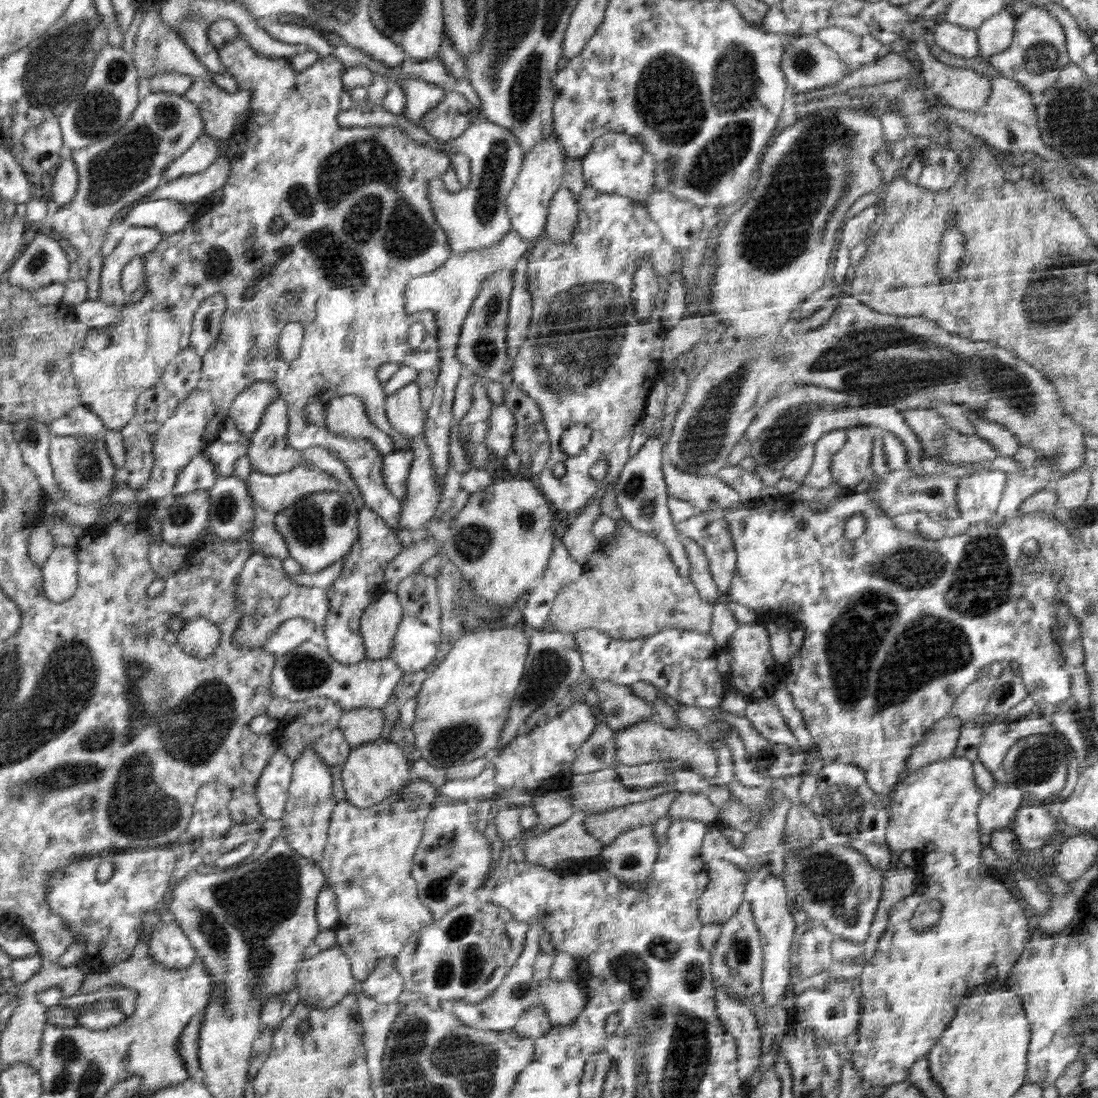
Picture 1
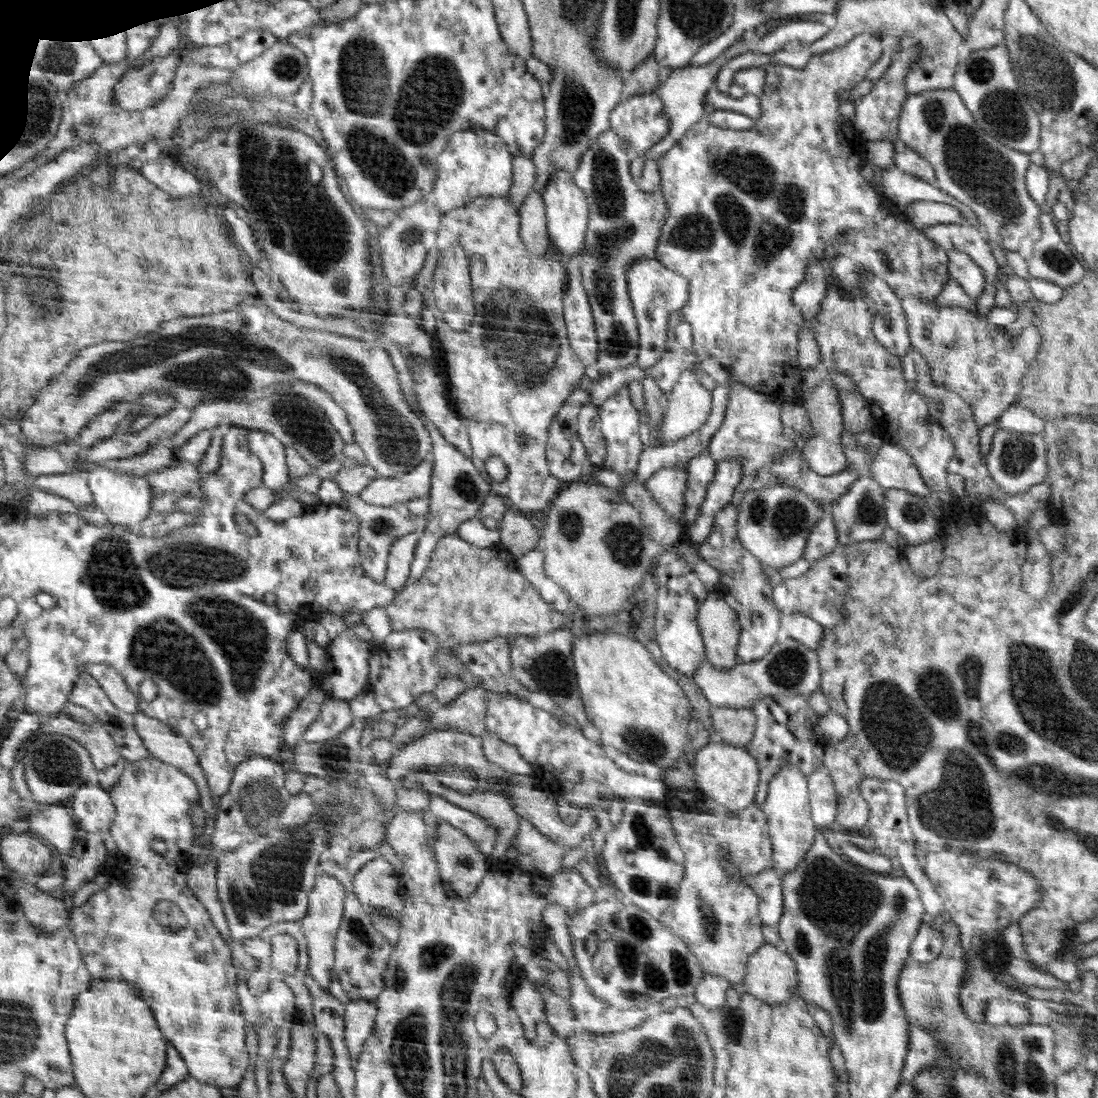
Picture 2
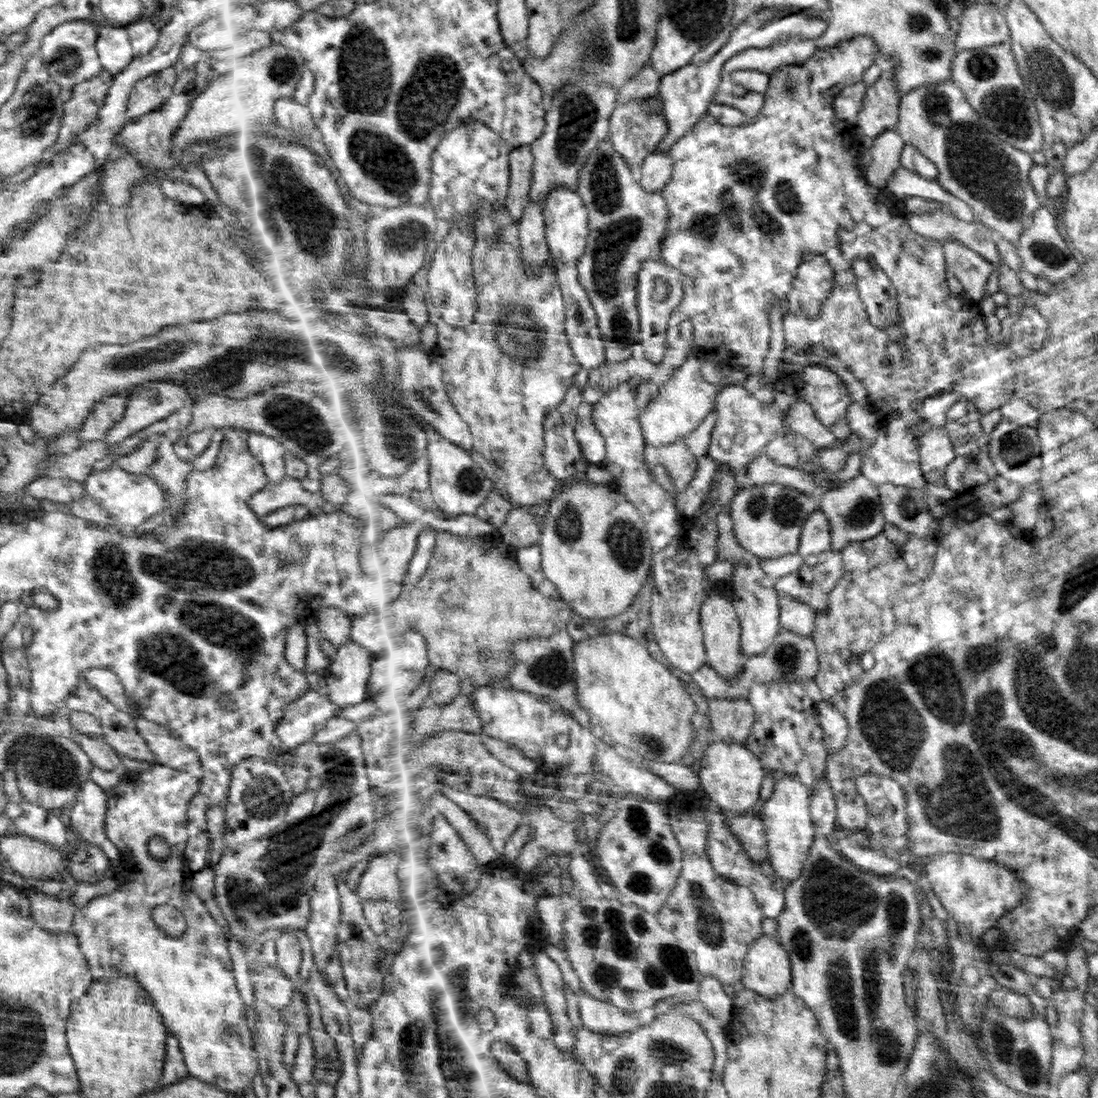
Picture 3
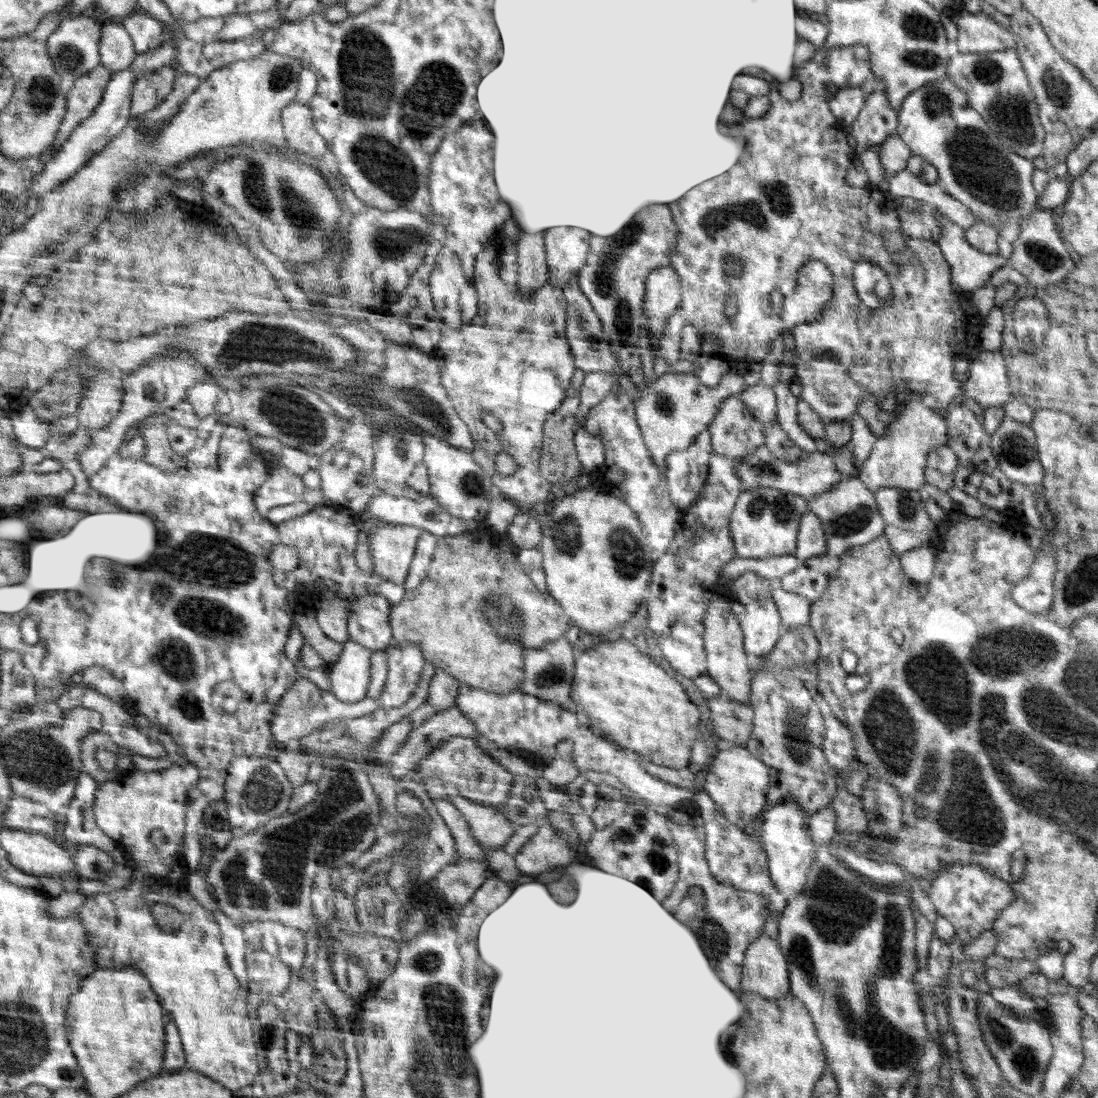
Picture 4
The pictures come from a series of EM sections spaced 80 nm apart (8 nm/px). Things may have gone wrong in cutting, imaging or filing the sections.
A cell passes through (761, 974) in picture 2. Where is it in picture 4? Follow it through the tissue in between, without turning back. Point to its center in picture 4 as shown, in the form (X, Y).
(766, 972)

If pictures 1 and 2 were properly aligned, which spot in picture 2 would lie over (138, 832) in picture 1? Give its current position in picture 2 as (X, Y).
(959, 832)

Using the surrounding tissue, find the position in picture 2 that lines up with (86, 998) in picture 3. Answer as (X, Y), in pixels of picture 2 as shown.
(85, 994)

